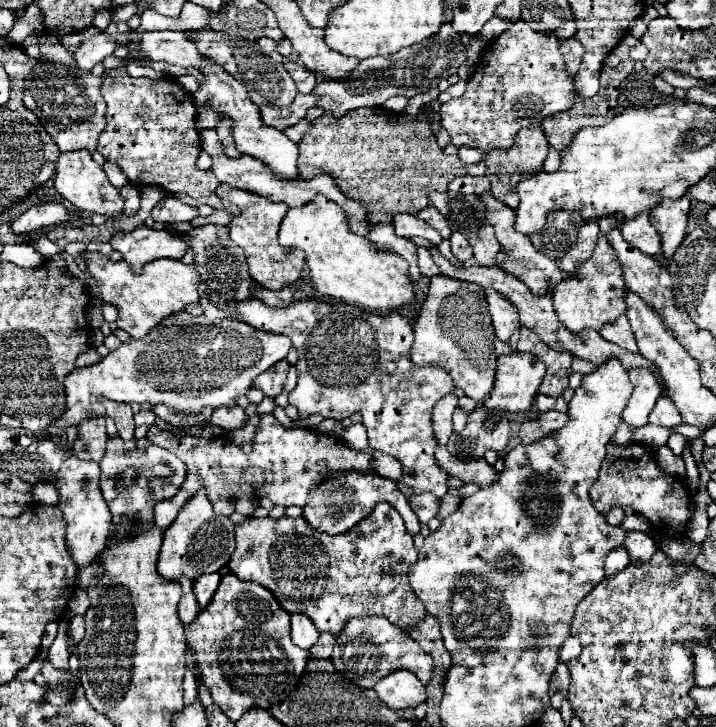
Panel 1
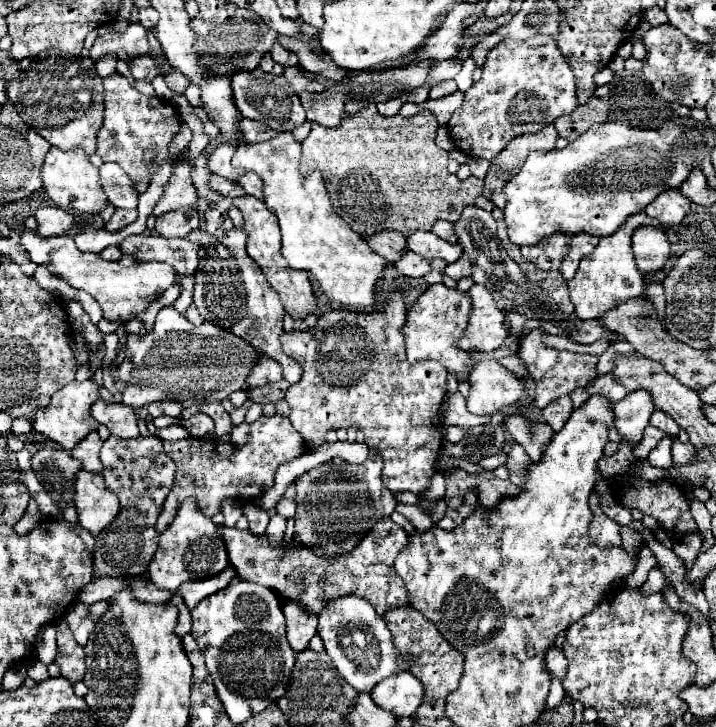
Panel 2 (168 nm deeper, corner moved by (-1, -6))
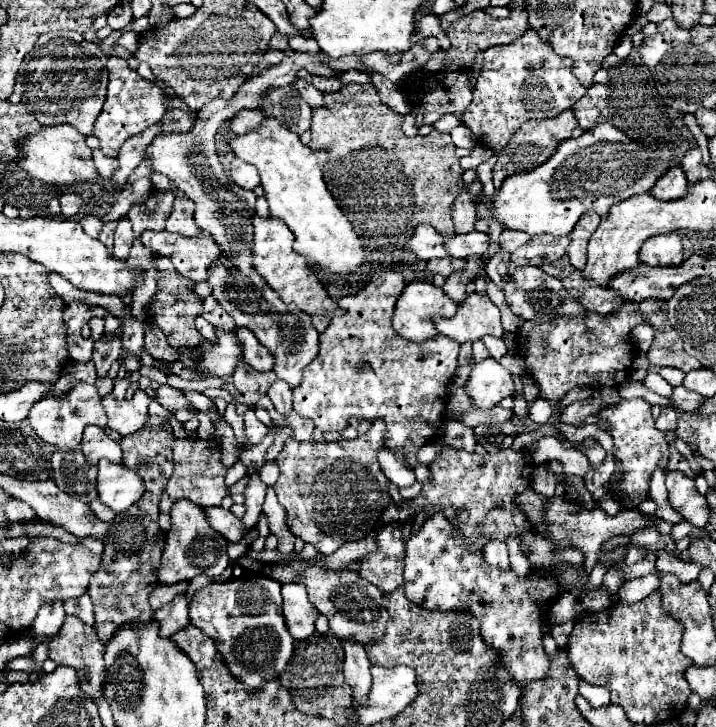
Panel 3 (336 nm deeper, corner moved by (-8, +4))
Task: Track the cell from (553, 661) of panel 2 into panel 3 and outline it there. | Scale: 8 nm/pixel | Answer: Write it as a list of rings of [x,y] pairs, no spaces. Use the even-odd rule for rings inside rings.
[[[568,620],[568,622],[564,622],[564,624],[554,624],[554,626],[552,626],[552,638],[558,642],[560,648],[566,646],[568,636],[570,636],[570,632],[572,632],[572,626],[574,626],[574,620]]]

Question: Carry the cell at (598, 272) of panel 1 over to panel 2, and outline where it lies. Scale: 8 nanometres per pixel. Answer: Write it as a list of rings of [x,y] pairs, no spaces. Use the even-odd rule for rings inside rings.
[[[645,212],[629,216],[629,220],[625,220],[625,224],[621,224],[619,232],[615,232],[607,238],[599,238],[599,244],[593,250],[593,254],[581,260],[573,280],[567,282],[569,296],[575,306],[575,316],[579,320],[601,318],[609,310],[617,308],[621,302],[643,294],[643,286],[645,286],[643,272],[635,264],[635,258],[631,252],[631,236],[639,226],[647,226],[647,224],[659,226],[657,220],[649,220],[649,216],[645,216]]]

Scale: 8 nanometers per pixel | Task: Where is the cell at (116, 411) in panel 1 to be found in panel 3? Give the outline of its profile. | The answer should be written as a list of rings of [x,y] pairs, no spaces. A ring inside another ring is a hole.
[[[136,390],[130,400],[116,400],[114,396],[104,396],[102,406],[108,414],[108,426],[122,436],[138,432],[148,418],[150,398],[144,390]]]

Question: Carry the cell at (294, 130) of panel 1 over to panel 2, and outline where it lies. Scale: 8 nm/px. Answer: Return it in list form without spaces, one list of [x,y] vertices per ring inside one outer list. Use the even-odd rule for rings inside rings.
[[[281,132],[277,138],[261,144],[247,144],[245,148],[237,148],[233,156],[233,166],[243,170],[253,170],[263,180],[263,194],[265,204],[269,210],[275,212],[279,226],[281,226],[281,252],[291,268],[307,270],[315,276],[315,280],[321,284],[321,290],[335,302],[343,304],[349,310],[369,310],[377,304],[377,282],[381,280],[383,272],[387,270],[387,260],[373,252],[363,238],[359,238],[351,226],[337,216],[329,202],[329,194],[325,190],[325,182],[321,174],[301,176],[299,174],[299,158],[301,158],[301,142],[295,140],[293,132]]]

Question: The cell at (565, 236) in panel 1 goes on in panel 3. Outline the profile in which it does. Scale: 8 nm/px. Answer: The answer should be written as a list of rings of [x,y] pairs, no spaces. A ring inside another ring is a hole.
[[[534,236],[526,246],[510,254],[510,260],[516,266],[542,266],[546,262],[558,262],[568,248],[570,238],[556,236]]]

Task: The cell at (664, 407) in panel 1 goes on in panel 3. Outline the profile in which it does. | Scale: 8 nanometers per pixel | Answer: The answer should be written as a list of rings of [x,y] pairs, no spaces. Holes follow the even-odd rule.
[[[662,408],[662,414],[656,418],[656,426],[660,430],[676,430],[676,420],[678,420],[678,412],[674,408]]]

